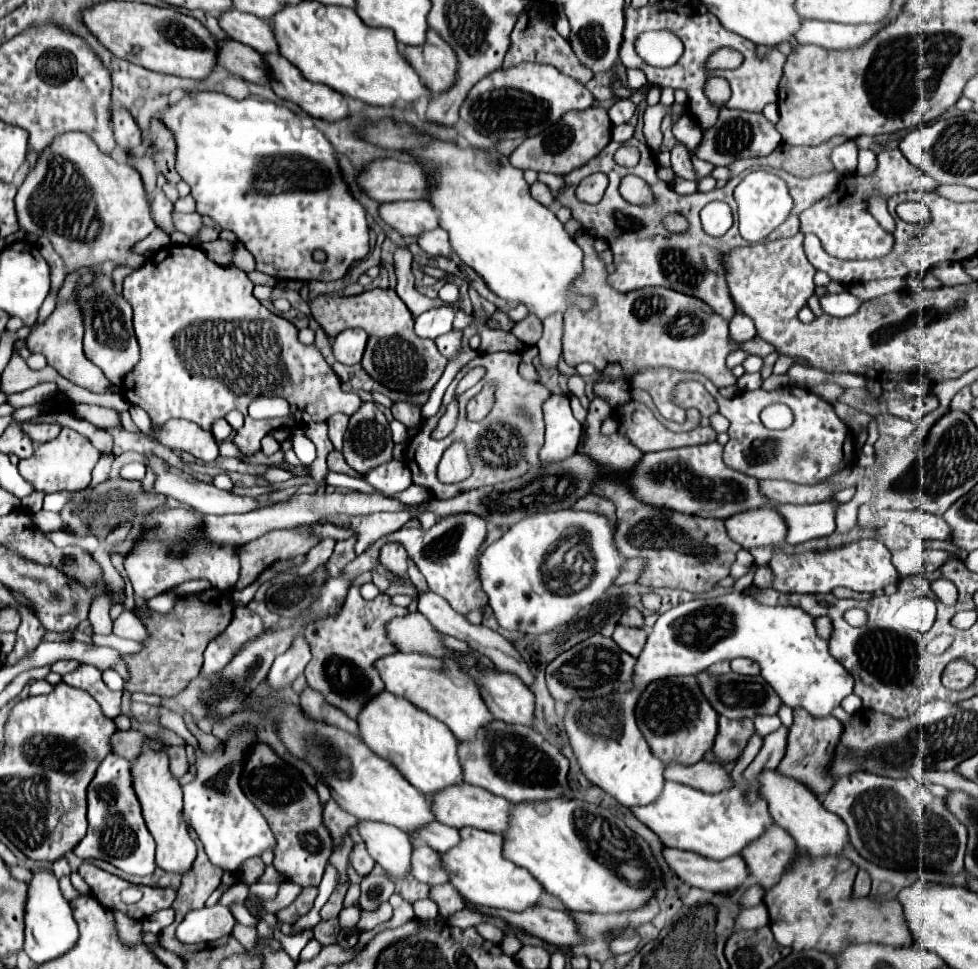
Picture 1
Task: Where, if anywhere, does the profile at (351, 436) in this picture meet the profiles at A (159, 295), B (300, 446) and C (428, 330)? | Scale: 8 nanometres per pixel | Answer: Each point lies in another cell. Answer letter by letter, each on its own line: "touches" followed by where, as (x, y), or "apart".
A: touches (357, 409)
B: apart
C: apart

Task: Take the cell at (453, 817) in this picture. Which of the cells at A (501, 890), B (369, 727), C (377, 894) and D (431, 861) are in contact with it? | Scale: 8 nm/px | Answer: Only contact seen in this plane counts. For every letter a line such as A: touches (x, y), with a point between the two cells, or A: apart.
A: touches (481, 829)
B: touches (446, 787)
C: apart
D: apart

